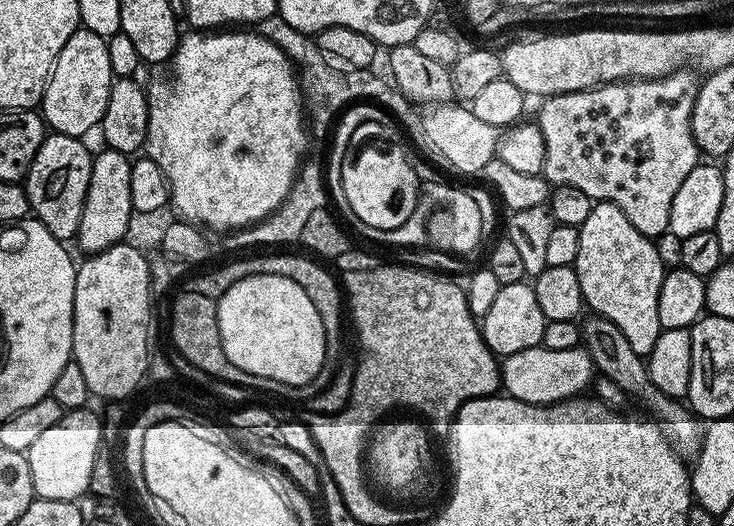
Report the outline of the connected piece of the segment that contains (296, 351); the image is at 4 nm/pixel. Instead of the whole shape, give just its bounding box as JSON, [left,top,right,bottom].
[216,274,330,388]

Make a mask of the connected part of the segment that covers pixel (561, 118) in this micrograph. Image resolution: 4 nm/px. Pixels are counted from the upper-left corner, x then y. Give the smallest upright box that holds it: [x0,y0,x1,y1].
[538,70,698,238]

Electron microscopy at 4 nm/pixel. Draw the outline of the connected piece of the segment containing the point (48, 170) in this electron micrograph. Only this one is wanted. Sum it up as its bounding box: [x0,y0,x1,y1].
[22,132,93,242]

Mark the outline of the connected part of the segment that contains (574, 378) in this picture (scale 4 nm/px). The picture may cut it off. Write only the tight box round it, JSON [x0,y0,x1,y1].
[500,346,594,404]

